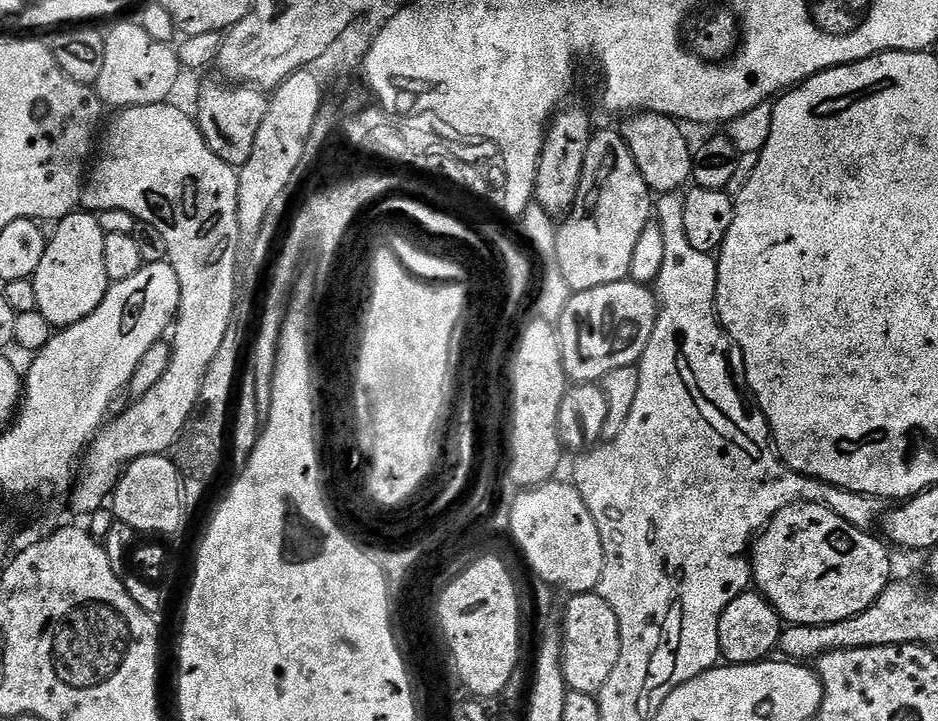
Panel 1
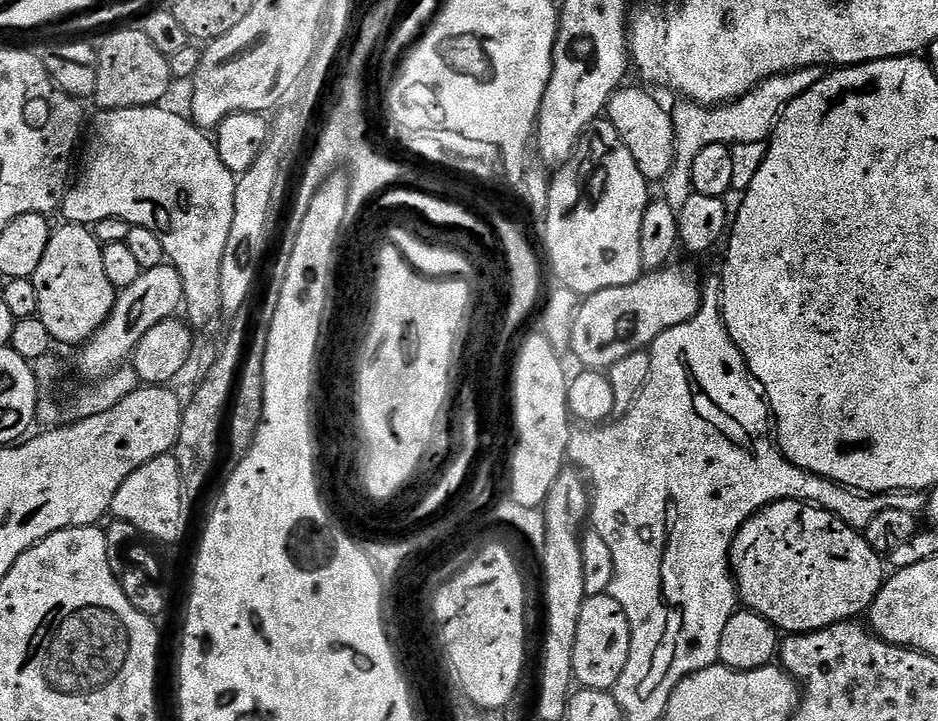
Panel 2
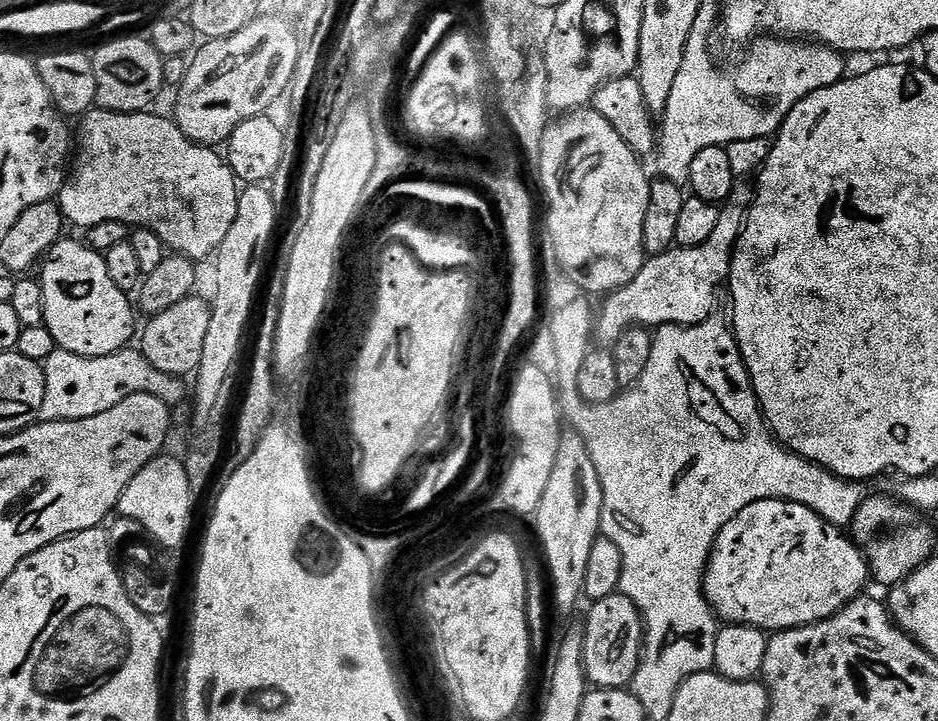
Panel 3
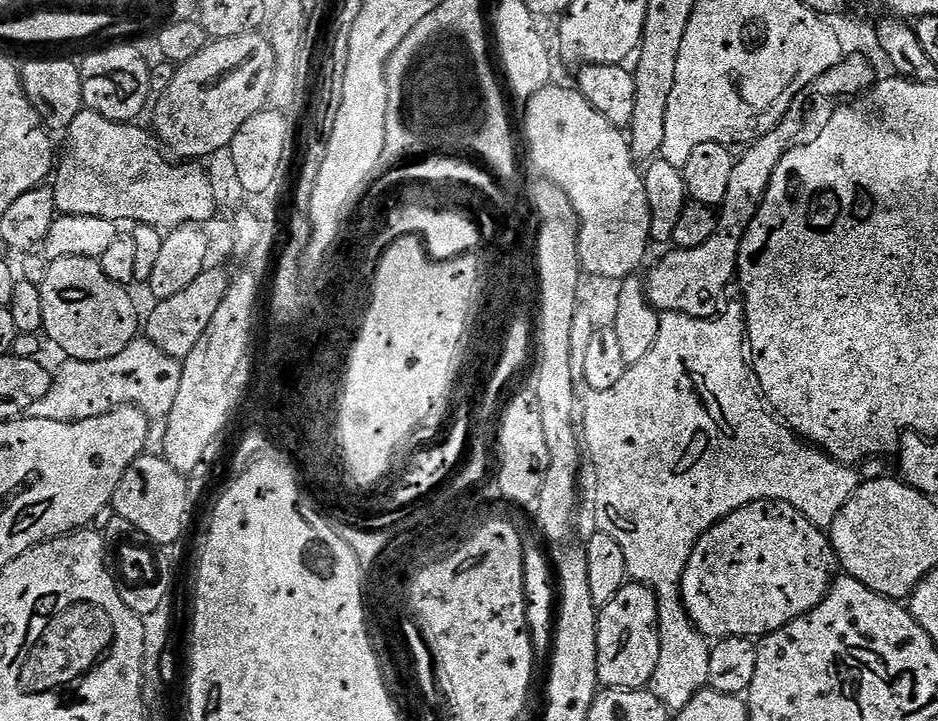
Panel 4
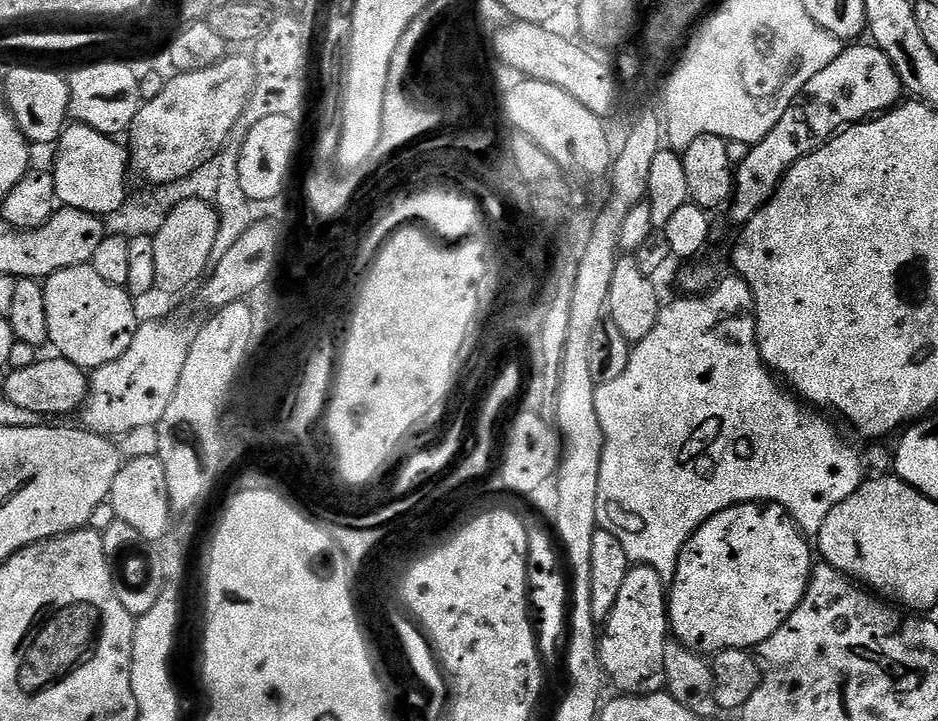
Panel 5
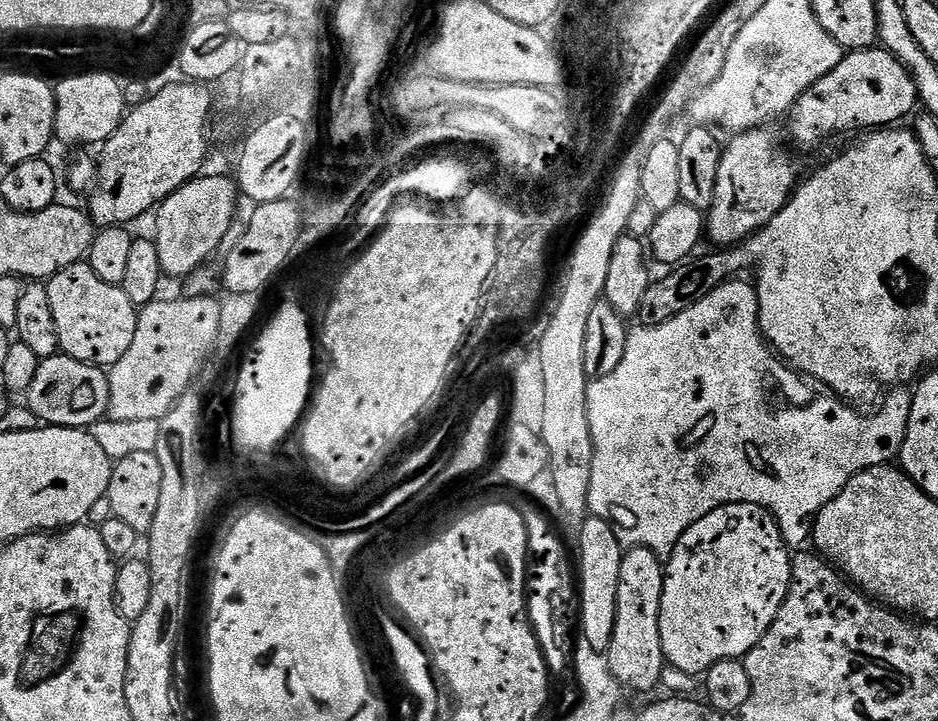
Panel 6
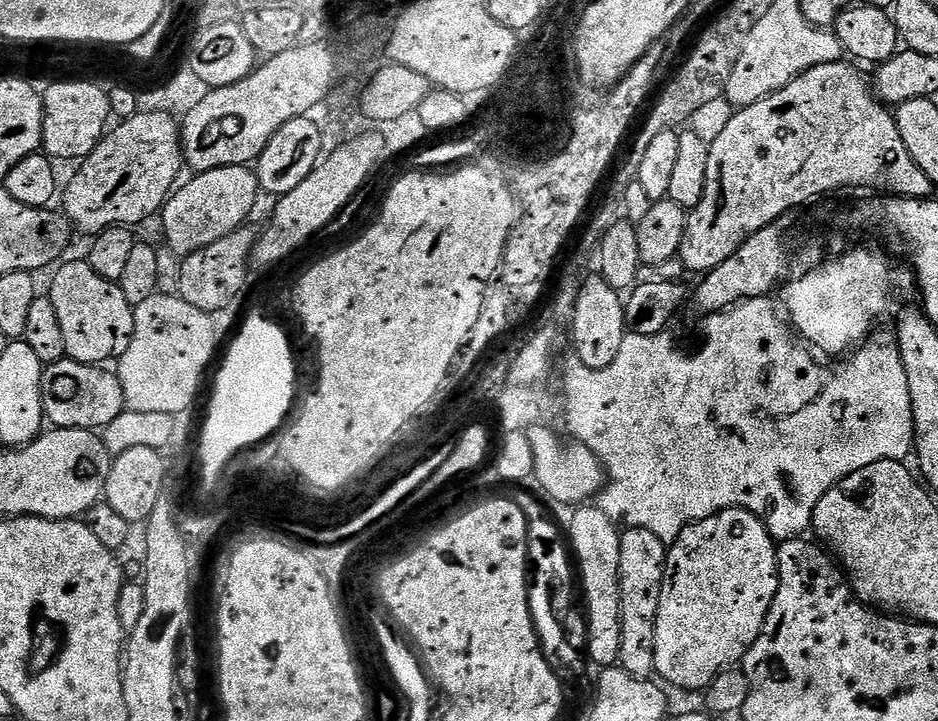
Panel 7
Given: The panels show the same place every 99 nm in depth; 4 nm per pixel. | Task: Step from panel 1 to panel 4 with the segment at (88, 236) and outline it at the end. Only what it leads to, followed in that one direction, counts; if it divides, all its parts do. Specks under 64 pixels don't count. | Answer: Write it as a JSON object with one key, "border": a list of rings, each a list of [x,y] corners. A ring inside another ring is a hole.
{"border":[[[68,258],[51,261],[47,265],[44,277],[39,277],[42,294],[43,335],[49,336],[65,353],[69,360],[84,360],[86,363],[102,362],[121,354],[137,339],[136,331],[141,331],[142,316],[136,313],[136,304],[132,301],[129,289],[123,284],[116,284],[102,270],[99,260]]]}

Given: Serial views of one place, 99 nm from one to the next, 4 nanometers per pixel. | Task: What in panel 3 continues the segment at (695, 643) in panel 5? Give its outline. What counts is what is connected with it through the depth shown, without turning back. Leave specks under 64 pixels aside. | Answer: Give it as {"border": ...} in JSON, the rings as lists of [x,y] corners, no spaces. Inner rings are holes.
{"border":[[[759,500],[746,506],[746,510],[734,514],[734,518],[730,518],[730,522],[726,522],[726,526],[722,526],[708,559],[708,569],[704,571],[704,595],[708,597],[708,603],[712,605],[713,612],[724,624],[754,626],[763,628],[769,634],[784,632],[788,628],[804,628],[808,624],[822,622],[834,614],[838,614],[838,610],[845,608],[850,601],[855,600],[867,589],[864,588],[867,584],[870,584],[868,559],[864,557],[860,545],[852,539],[851,535],[847,531],[836,528],[833,524],[827,524],[818,514],[814,514],[814,510],[789,500]]]}

